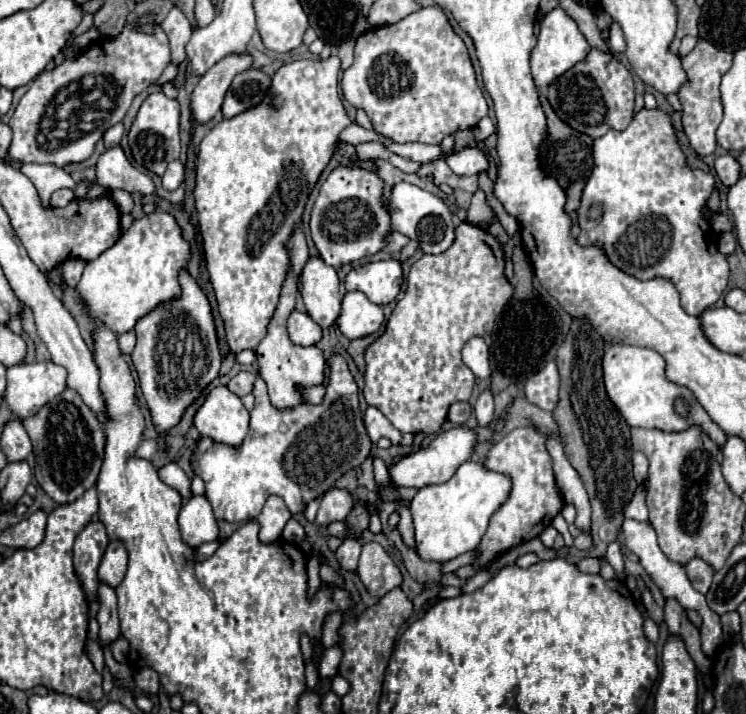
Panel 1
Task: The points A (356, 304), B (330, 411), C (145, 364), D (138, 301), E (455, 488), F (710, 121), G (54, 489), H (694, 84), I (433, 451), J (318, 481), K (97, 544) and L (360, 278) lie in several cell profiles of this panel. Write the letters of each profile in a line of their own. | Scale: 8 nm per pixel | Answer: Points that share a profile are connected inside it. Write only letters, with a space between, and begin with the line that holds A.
A
B J
C
D
E
F H
G
I
K
L

